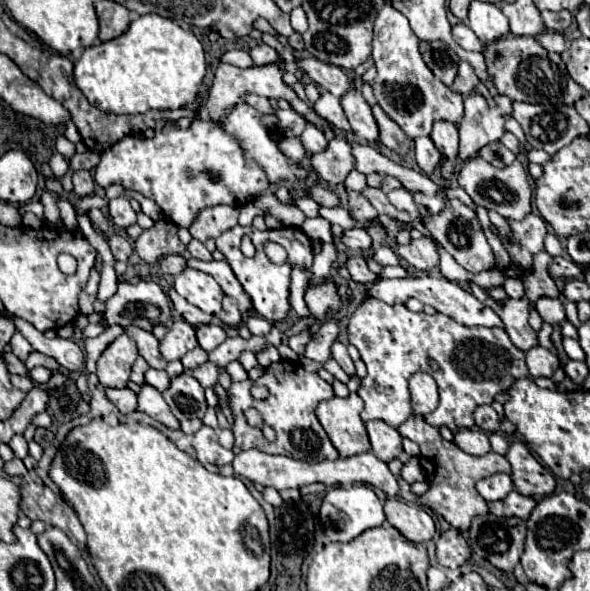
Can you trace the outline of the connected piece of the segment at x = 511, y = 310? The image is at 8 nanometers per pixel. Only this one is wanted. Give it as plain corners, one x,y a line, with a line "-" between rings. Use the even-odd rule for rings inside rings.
469,282
469,288
471,288
471,294
475,294
481,302
485,302
487,306
491,306
503,320
505,324
505,332
509,334
511,342
527,352
535,346
539,346
539,340
537,340
537,332
527,324
527,318
529,318
529,312
535,308
535,304
531,300
527,300
525,296
521,300
507,300
503,306
497,306
485,292
481,286
477,286
475,282

